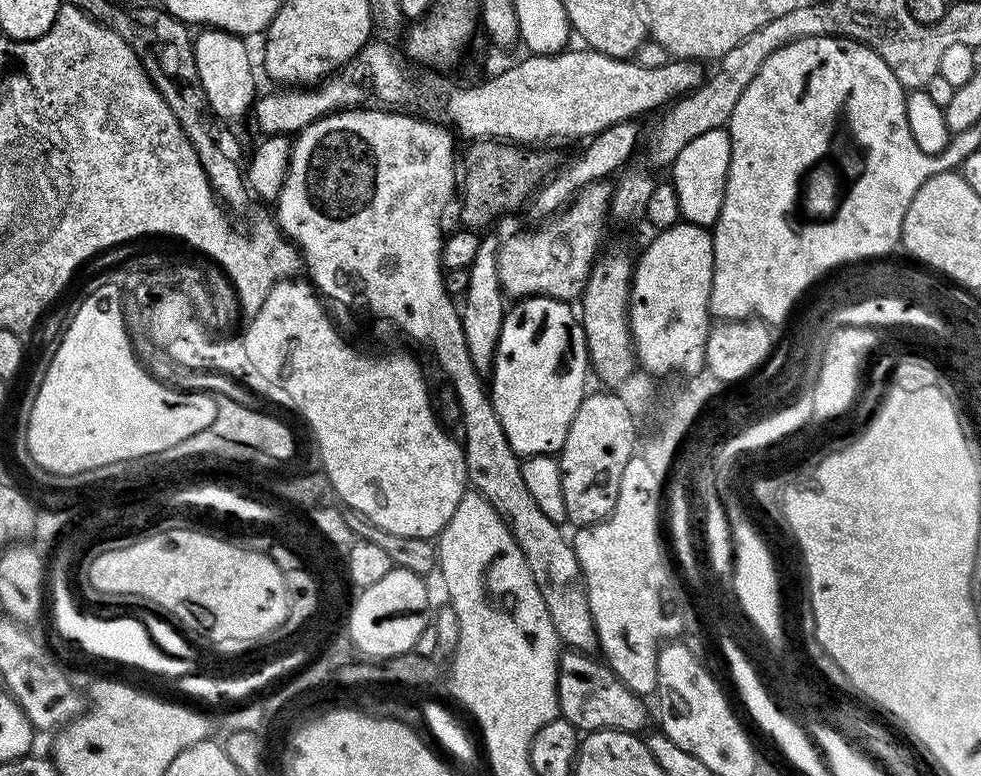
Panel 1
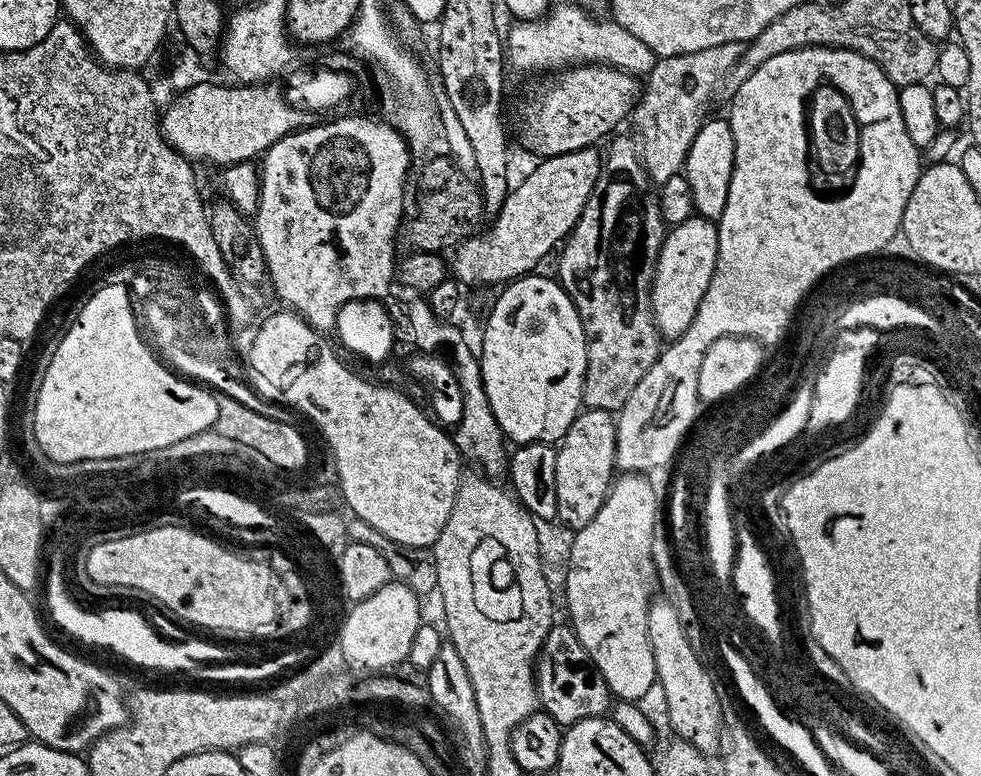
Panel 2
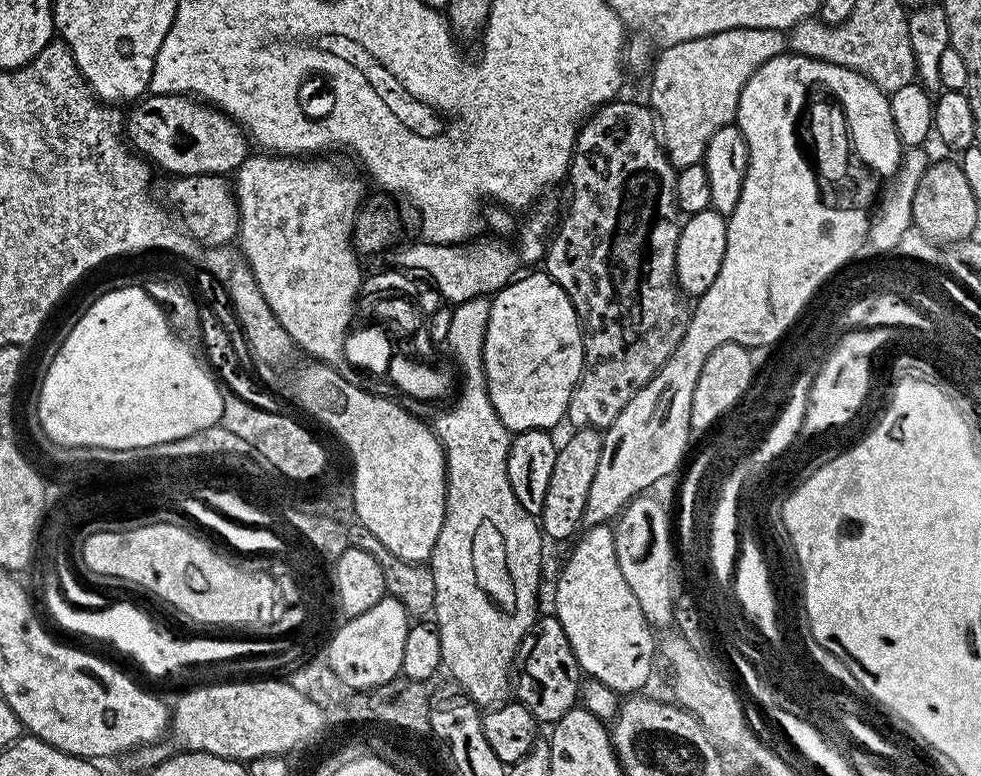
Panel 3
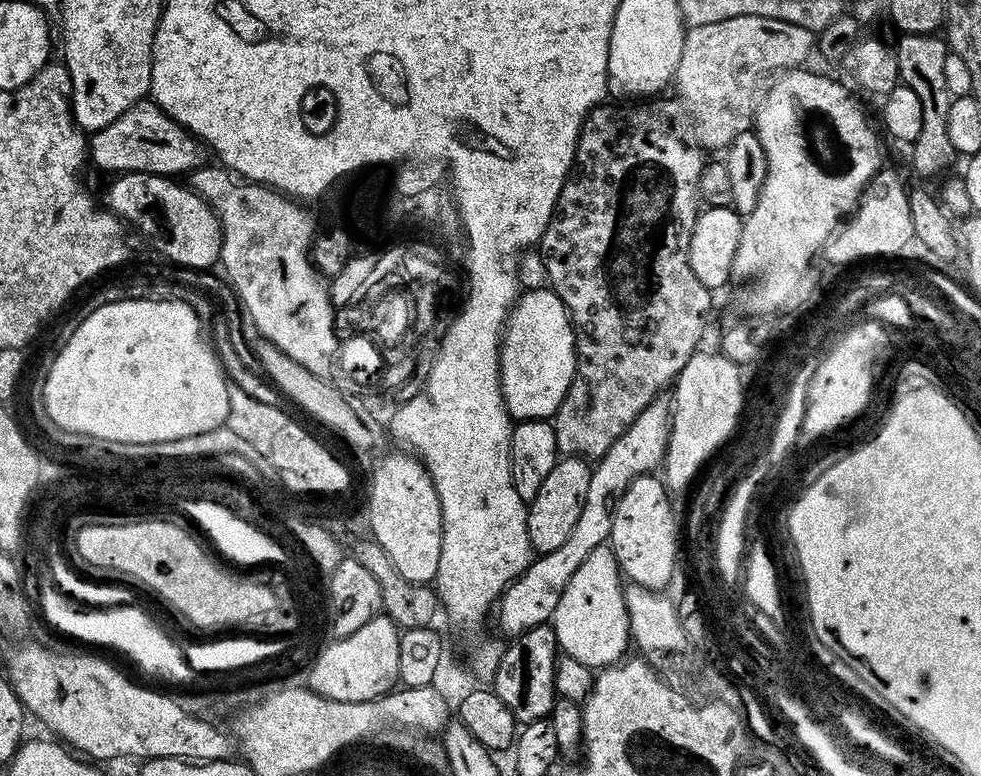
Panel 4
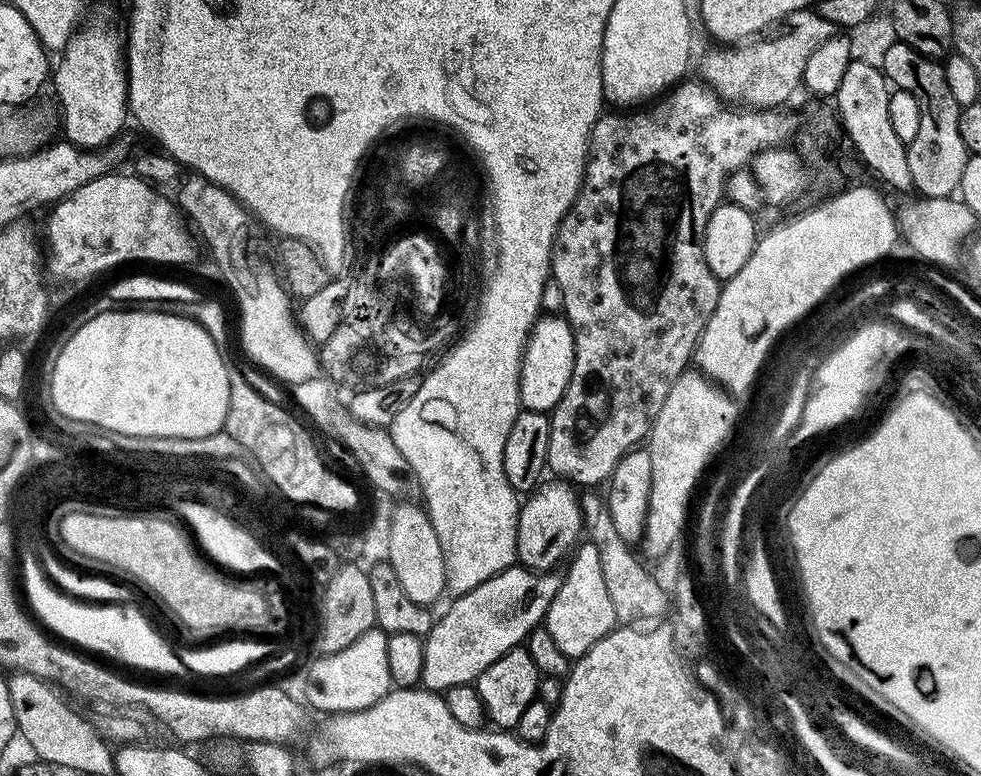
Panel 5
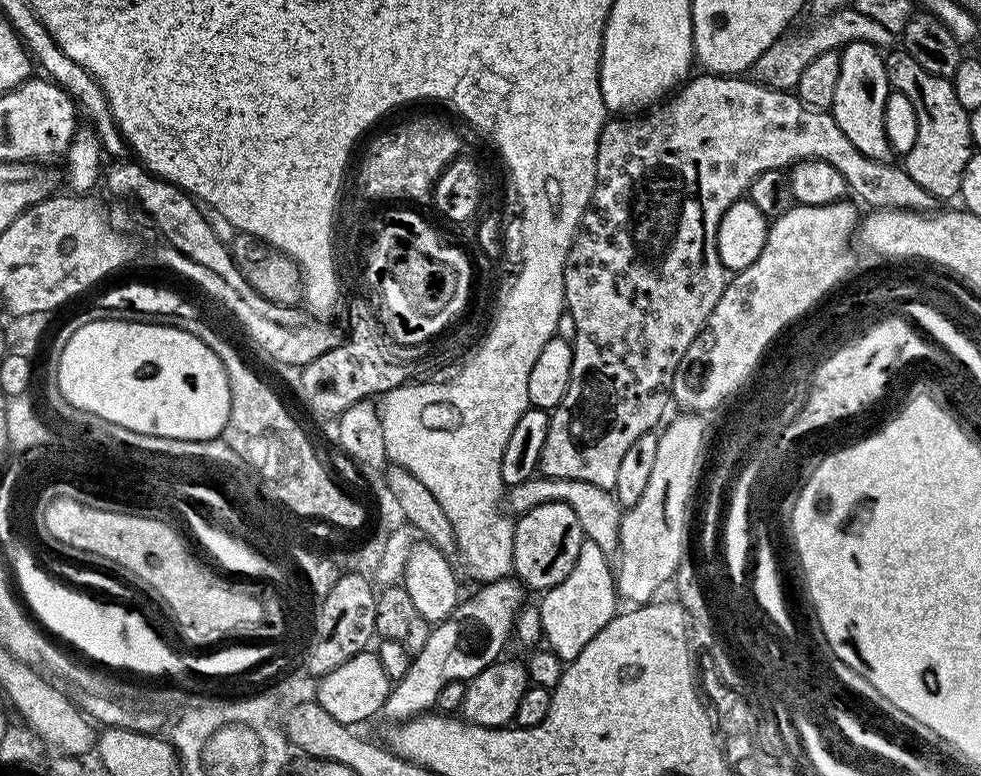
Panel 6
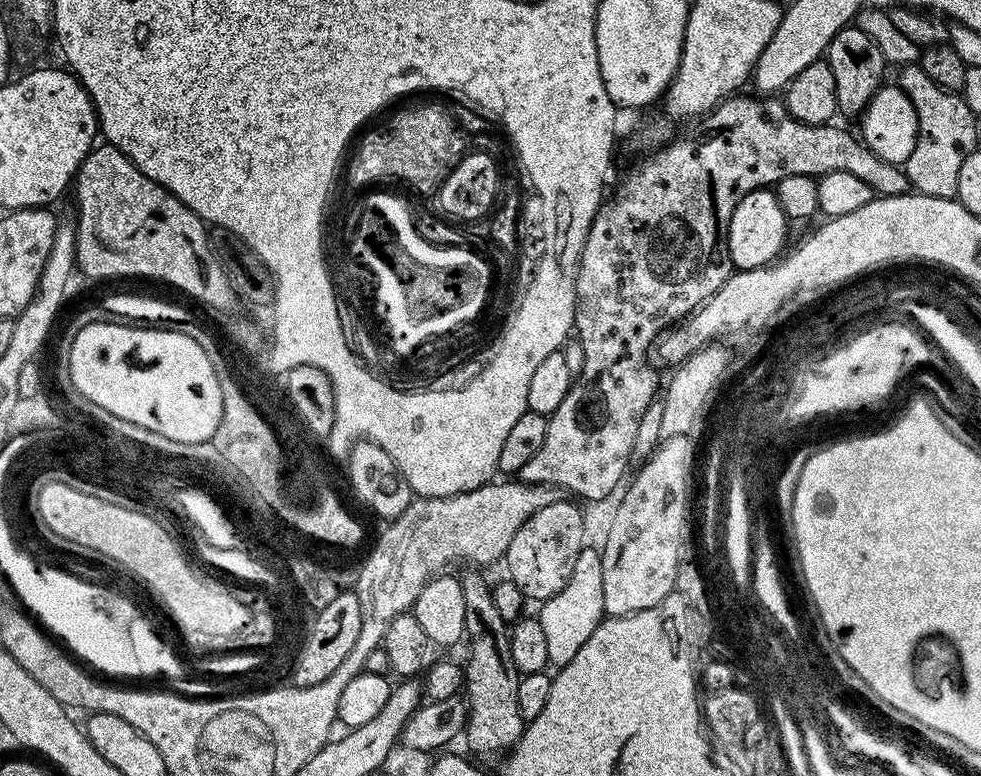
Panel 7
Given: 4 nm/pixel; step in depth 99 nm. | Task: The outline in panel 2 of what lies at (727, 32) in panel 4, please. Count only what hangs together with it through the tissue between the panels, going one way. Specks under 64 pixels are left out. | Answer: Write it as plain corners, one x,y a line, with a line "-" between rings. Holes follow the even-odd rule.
723,44
722,46
710,46
710,50
694,50
694,54
661,56
646,74
640,98
636,102
630,120
631,123
636,123
637,133
635,132
635,135
638,137
640,163
644,165
644,173
653,185
662,186
670,178
683,173
690,146
698,130
704,125
706,119
704,111
711,106
712,95
715,94
716,87
718,89
721,87
724,77
736,65
744,50
744,44

